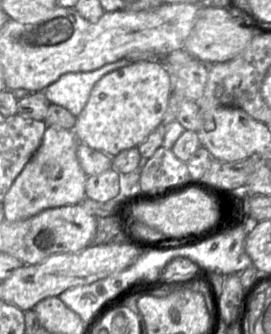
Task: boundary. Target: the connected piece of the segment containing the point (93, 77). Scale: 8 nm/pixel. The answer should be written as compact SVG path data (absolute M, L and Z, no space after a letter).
M123 58L90 72L66 73L43 92L50 104L60 105L75 117L83 111L95 84L107 73L129 65Z

